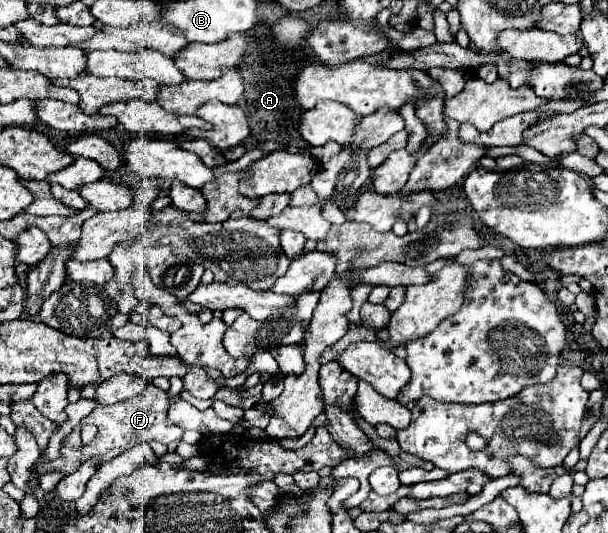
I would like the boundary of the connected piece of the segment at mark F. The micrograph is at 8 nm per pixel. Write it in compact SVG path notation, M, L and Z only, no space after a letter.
M147 382L145 390L137 396L129 398L129 400L123 400L123 402L117 402L117 404L111 404L111 406L97 406L83 420L83 424L97 424L97 428L99 428L97 436L89 444L83 444L81 442L81 424L75 426L71 436L67 436L65 442L63 442L61 458L55 460L55 462L45 462L37 470L41 474L47 474L51 470L63 470L66 475L69 475L89 458L97 458L97 462L103 464L103 462L119 456L123 450L127 450L127 448L131 448L139 442L157 440L157 442L163 442L163 444L171 444L173 440L183 436L183 430L175 422L169 422L167 410L169 410L167 394L163 390L159 390L157 386L153 386L153 382Z

